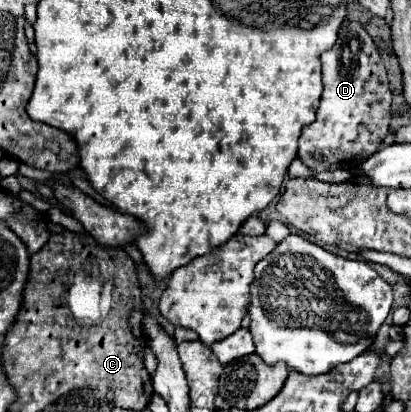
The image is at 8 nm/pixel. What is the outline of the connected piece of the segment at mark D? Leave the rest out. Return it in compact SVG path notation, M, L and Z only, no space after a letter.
M358 22L340 28L336 44L322 54L322 84L320 108L316 120L302 130L298 158L312 170L356 170L388 134L392 102L380 52Z

